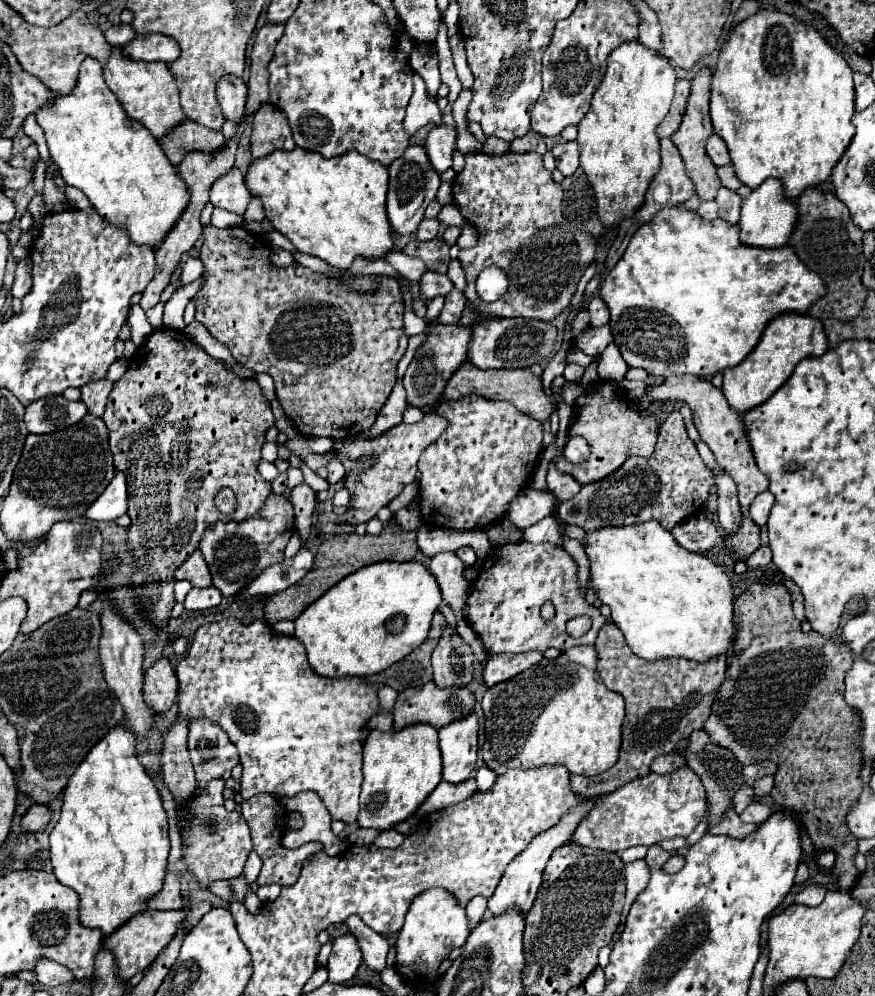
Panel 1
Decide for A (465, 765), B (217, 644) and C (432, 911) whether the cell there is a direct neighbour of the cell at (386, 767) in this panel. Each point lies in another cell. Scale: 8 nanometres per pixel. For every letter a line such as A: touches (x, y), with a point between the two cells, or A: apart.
A: touches (440, 754)
B: touches (362, 781)
C: apart

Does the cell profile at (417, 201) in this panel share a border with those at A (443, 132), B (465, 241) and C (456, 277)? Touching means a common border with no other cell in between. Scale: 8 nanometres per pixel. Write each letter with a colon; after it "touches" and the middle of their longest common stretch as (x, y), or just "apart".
A: touches (429, 161)
B: apart
C: apart

